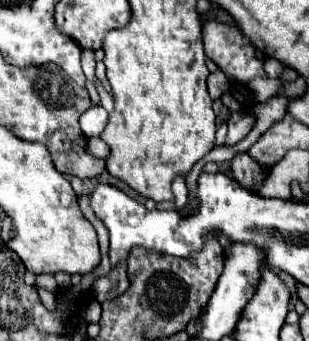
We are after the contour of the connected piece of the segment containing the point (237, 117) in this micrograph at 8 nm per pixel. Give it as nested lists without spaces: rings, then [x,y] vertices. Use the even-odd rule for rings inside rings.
[[[233,112],[229,118],[229,132],[225,138],[225,146],[233,146],[233,144],[241,142],[249,134],[253,122],[255,122],[253,116],[247,116],[243,112]]]

